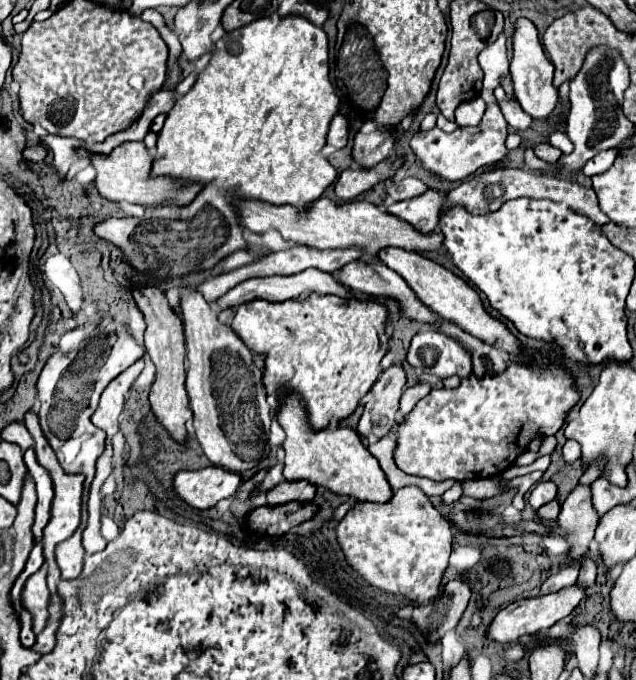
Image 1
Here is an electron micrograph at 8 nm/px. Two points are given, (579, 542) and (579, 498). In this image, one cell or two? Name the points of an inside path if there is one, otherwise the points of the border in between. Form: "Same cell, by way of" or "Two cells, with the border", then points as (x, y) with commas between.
Same cell, by way of (575, 507)

